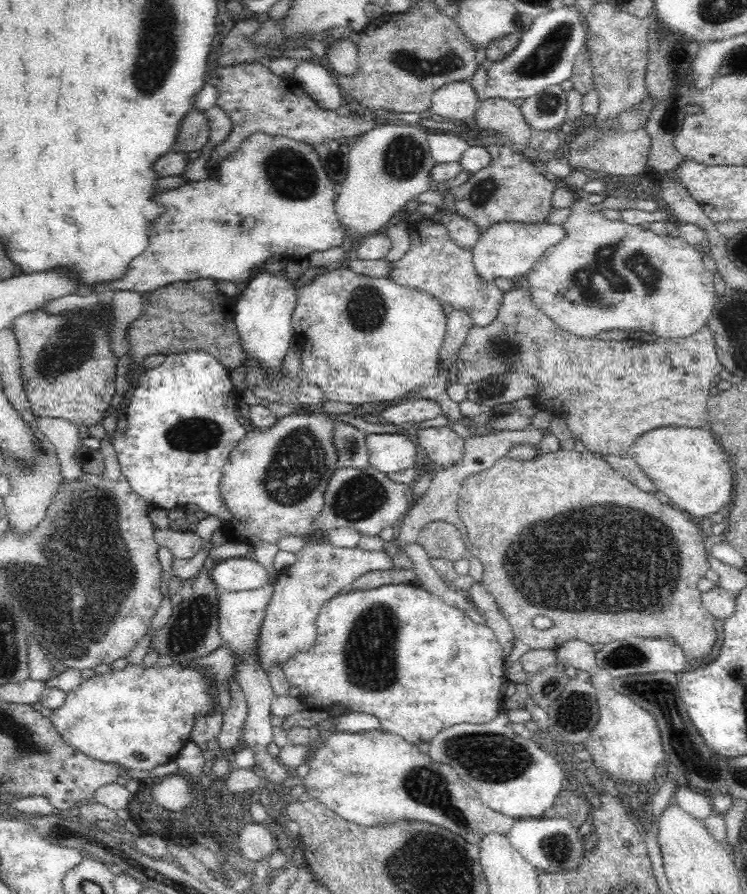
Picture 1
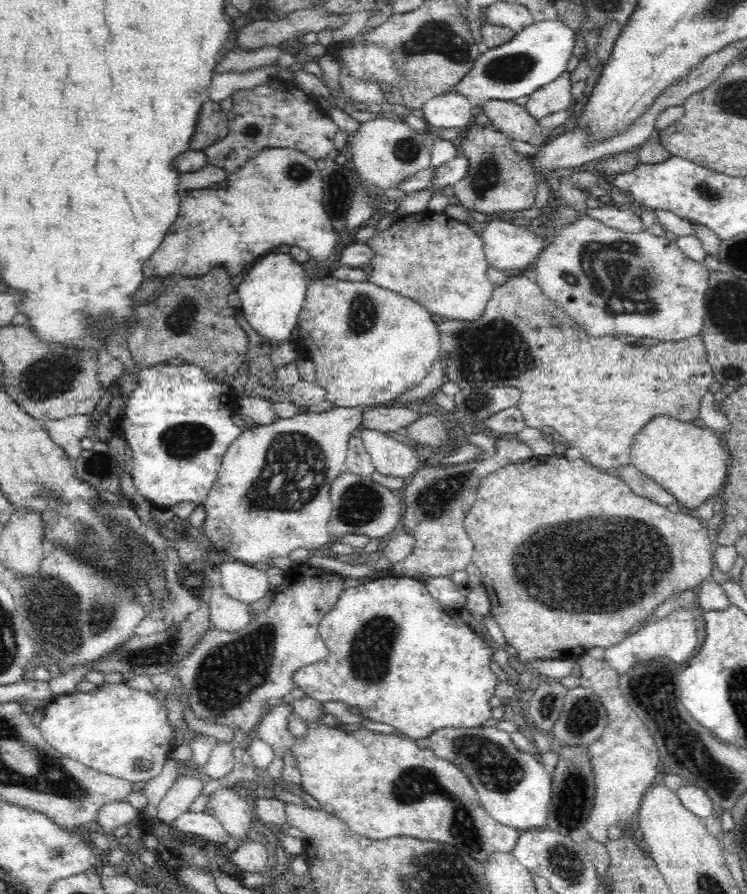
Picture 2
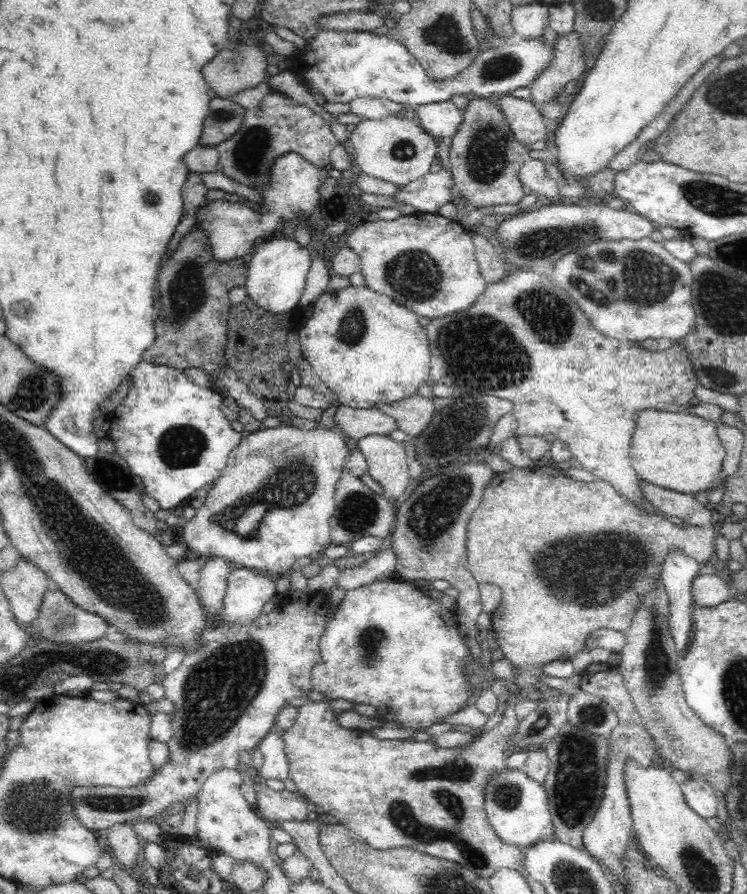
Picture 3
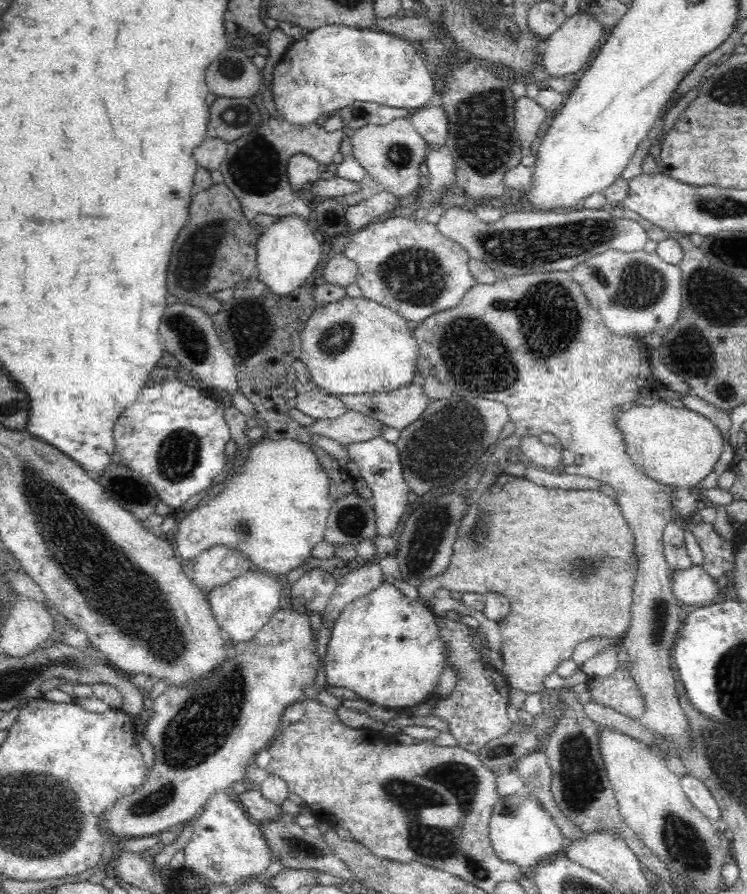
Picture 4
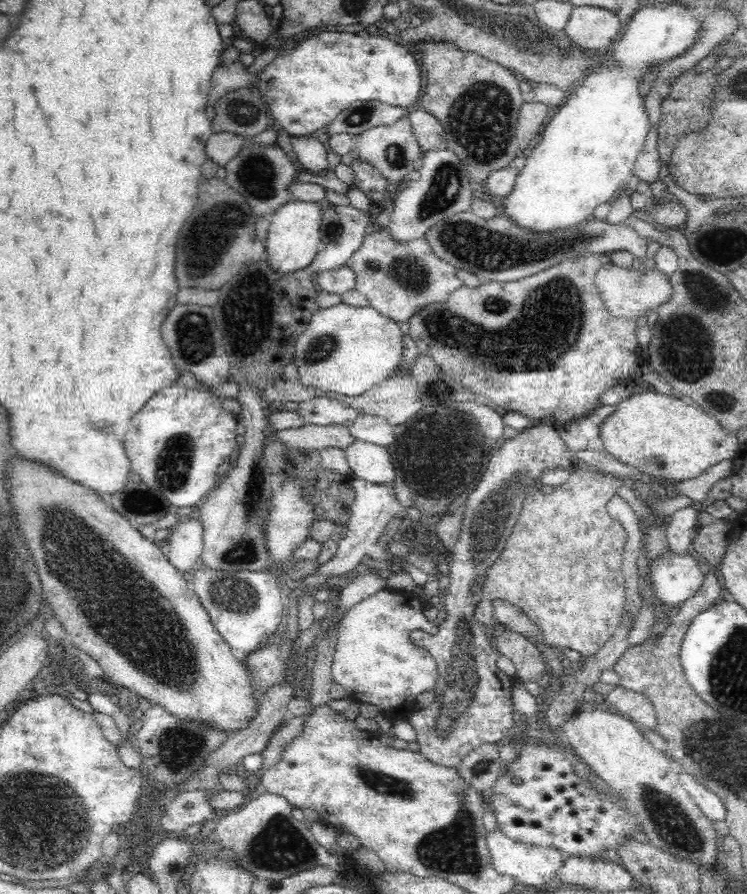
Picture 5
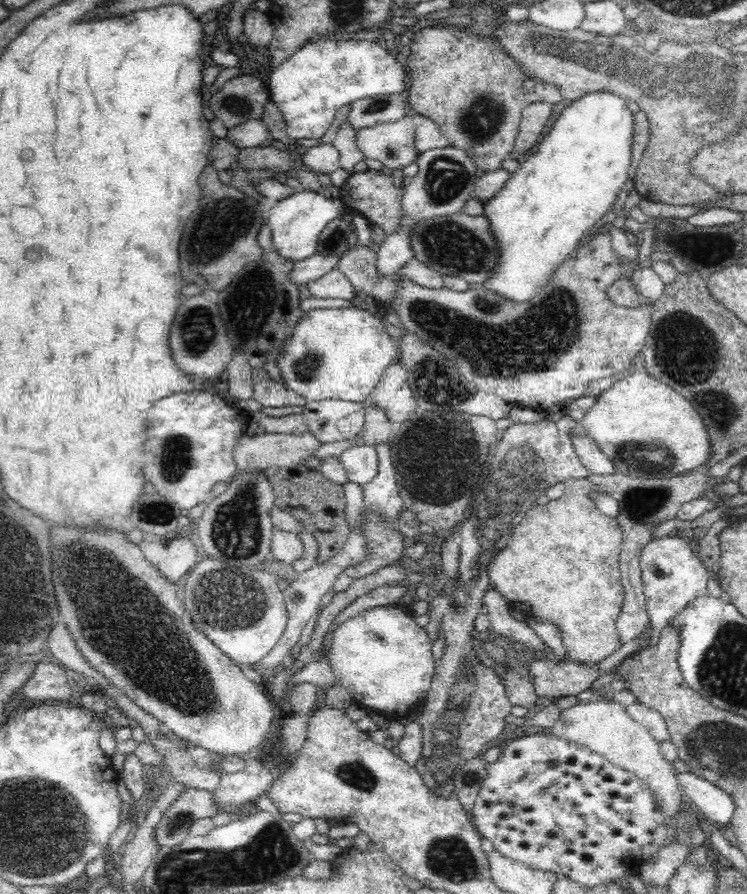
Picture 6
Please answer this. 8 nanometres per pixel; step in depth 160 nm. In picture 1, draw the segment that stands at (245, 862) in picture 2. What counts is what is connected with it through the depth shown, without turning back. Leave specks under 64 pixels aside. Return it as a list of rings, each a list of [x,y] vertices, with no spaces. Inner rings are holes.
[[[248,824],[242,830],[237,844],[240,857],[255,863],[264,861],[276,851],[274,832],[276,831],[271,827],[264,828],[261,824]]]

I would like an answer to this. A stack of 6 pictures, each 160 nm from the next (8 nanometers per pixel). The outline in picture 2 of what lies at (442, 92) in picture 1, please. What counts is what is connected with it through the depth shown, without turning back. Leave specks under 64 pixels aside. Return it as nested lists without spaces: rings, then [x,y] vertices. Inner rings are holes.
[[[460,93],[436,95],[427,100],[422,106],[425,124],[435,130],[436,128],[457,128],[465,130],[474,118],[474,109],[471,100]]]

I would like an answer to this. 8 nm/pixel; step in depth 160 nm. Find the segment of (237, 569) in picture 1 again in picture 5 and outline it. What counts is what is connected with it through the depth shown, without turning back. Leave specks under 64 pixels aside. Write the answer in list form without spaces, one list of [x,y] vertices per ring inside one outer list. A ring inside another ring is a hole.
[[[203,565],[194,572],[191,584],[210,623],[226,638],[226,644],[234,650],[239,662],[257,651],[265,638],[278,630],[282,620],[282,592],[274,574],[266,570],[214,570]]]

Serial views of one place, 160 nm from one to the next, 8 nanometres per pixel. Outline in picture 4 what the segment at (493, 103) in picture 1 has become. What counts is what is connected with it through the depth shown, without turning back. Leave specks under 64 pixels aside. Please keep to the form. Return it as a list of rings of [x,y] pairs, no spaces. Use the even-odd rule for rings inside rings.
[[[519,97],[515,102],[515,129],[519,134],[520,144],[529,148],[538,136],[538,130],[547,116],[547,110],[542,108],[535,99]]]

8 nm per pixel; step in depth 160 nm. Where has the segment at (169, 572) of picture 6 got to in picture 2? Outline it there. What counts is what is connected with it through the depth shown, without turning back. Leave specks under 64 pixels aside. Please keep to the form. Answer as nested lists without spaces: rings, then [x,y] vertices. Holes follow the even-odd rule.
[[[334,407],[320,414],[299,413],[288,420],[241,431],[224,454],[219,478],[201,505],[204,522],[196,529],[210,541],[211,550],[240,563],[266,568],[268,562],[288,558],[298,548],[309,549],[312,553],[328,549],[332,542],[327,529],[332,512],[329,492],[334,480],[344,472],[348,438],[358,434],[362,410],[366,407]]]

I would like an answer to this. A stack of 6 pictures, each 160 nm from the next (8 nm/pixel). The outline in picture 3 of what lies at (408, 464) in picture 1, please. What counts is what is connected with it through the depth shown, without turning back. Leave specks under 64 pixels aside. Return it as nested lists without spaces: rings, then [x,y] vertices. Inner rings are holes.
[[[371,434],[358,440],[356,446],[364,455],[367,474],[382,487],[382,497],[398,506],[400,498],[405,498],[412,488],[403,443],[388,435]]]

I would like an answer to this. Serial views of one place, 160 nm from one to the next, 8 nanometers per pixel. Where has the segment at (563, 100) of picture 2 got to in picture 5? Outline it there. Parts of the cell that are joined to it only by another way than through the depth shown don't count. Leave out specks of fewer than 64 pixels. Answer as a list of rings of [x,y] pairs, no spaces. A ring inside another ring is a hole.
[[[574,7],[563,31],[573,44],[583,50],[598,50],[612,44],[622,30],[622,22],[616,12],[599,7]]]

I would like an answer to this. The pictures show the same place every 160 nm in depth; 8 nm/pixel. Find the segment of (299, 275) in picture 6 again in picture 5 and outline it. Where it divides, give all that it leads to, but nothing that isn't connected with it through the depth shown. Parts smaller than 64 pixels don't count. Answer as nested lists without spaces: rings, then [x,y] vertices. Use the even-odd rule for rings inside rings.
[[[328,204],[326,207],[334,210],[340,218],[342,234],[336,242],[325,244],[318,251],[314,261],[305,268],[311,274],[330,272],[330,270],[336,270],[336,268],[346,265],[354,251],[362,245],[365,230],[373,225],[372,218],[365,216],[350,205],[334,206]]]

